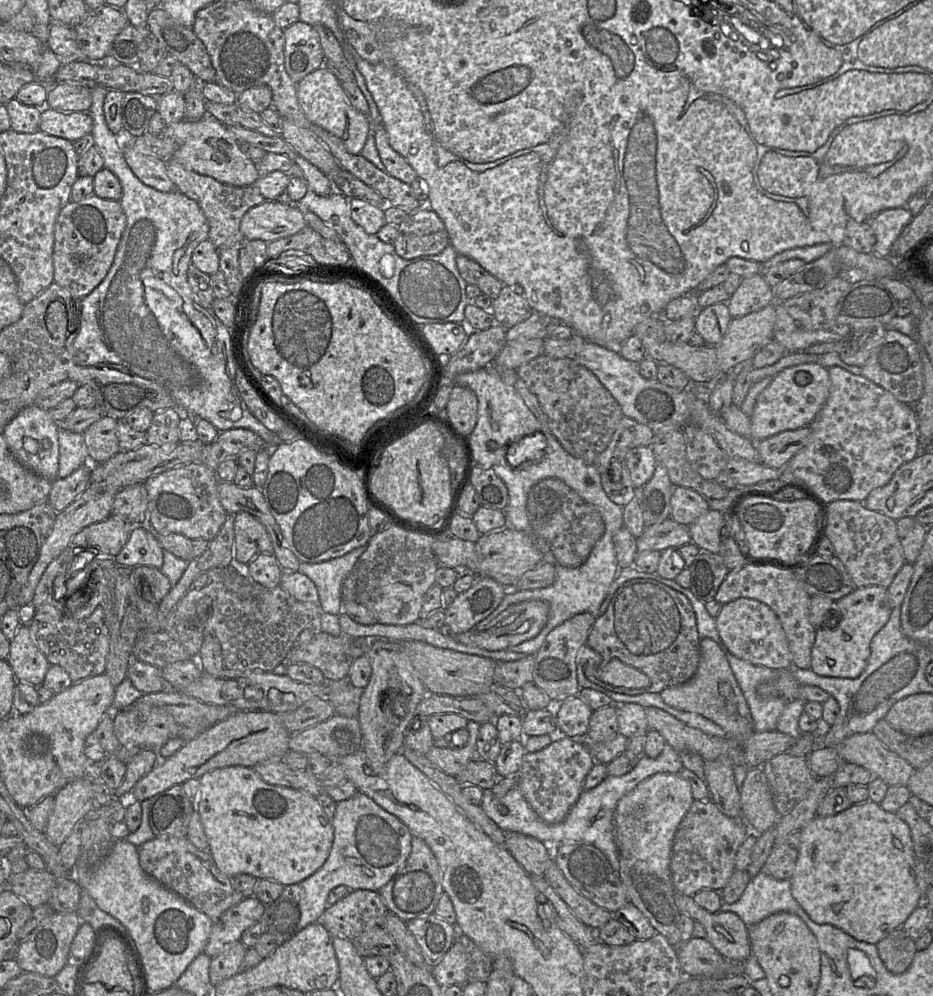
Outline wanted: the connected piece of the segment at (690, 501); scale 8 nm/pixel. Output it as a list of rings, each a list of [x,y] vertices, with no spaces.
[[[674,486],[671,498],[671,517],[674,521],[689,526],[709,508],[708,500],[698,492]]]

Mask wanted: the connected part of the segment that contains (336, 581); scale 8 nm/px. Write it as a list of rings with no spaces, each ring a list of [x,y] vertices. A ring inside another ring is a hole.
[[[361,546],[341,557],[320,563],[301,562],[299,572],[310,578],[316,585],[323,613],[340,615],[342,583],[366,549],[366,546]]]

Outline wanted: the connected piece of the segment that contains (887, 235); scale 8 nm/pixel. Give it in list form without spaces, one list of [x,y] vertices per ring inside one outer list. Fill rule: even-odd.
[[[906,206],[888,208],[872,217],[869,224],[875,235],[873,253],[889,257],[893,243],[912,218]]]

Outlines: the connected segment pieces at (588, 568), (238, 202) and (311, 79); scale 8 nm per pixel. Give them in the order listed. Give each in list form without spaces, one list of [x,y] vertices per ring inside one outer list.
[[[607,514],[605,517],[605,532],[603,536],[592,548],[587,560],[577,568],[567,568],[561,565],[556,565],[556,576],[552,585],[546,588],[540,589],[529,589],[529,590],[517,590],[516,588],[507,588],[507,593],[499,606],[485,619],[477,623],[473,629],[481,631],[493,621],[493,617],[499,614],[499,611],[505,606],[505,610],[508,604],[509,606],[528,601],[528,600],[542,600],[547,603],[549,607],[548,618],[545,626],[542,628],[540,633],[527,641],[524,641],[518,645],[512,647],[512,652],[523,653],[525,655],[535,655],[541,646],[543,645],[547,635],[557,626],[570,619],[576,614],[583,612],[589,612],[596,616],[599,615],[599,609],[607,596],[608,590],[613,583],[614,579],[620,571],[620,567],[617,563],[615,556],[615,549],[613,543],[613,531],[616,527],[615,518],[611,519]]]
[[[176,160],[166,162],[167,175],[175,184],[177,190],[188,198],[194,200],[206,217],[210,231],[209,240],[218,249],[241,248],[245,244],[245,238],[240,231],[240,223],[243,216],[252,208],[266,203],[266,200],[255,188],[234,188],[216,181],[209,176],[200,175],[185,167]]]
[[[321,67],[305,76],[297,87],[298,102],[307,119],[338,137],[350,154],[360,155],[370,134],[370,121],[351,105],[334,74]]]

